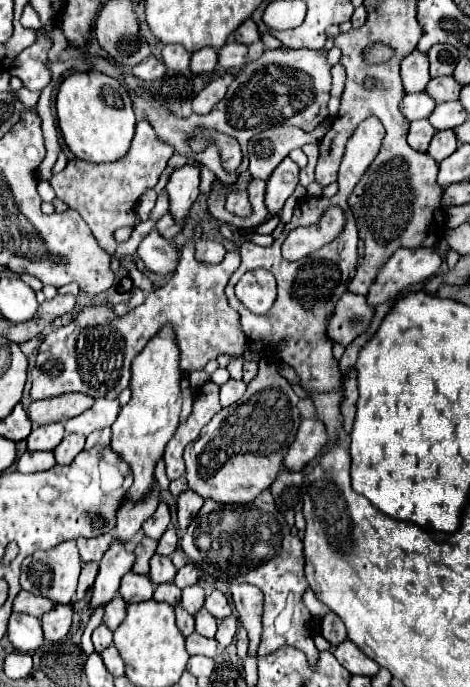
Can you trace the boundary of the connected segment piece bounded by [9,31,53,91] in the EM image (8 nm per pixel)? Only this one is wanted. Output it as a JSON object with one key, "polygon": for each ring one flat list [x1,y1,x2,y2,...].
{"polygon":[[39,31,39,39,35,41,35,45,23,49,17,55,9,73,19,77,27,89,43,91,51,83,51,71,45,65,47,51,51,49,51,45,53,41,43,31]]}

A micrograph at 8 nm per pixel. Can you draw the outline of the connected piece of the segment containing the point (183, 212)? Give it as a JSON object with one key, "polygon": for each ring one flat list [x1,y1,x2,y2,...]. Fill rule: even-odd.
{"polygon":[[185,165,173,171,167,183,167,195,169,195,169,215,173,215,177,223,185,221,189,217,193,201,199,195,199,167]]}

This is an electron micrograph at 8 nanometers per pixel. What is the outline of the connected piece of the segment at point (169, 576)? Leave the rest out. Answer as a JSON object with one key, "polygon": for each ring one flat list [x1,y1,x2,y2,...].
{"polygon":[[153,555,151,557,151,571,149,571,149,577,155,585,161,585,161,583,169,583,173,581,177,569,175,565,171,563,169,557,163,557,163,555]]}

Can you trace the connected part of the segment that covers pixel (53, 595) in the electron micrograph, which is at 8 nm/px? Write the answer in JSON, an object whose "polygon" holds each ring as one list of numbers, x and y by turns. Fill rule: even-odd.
{"polygon":[[65,541,49,551,37,551,27,557,21,565,21,587,35,595,47,597,55,603,71,603,77,587,77,577,81,571,81,559,75,547,75,541]]}

